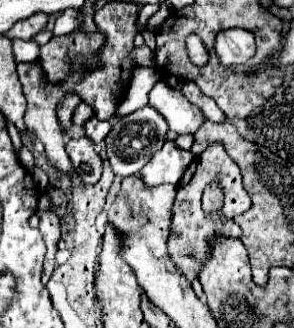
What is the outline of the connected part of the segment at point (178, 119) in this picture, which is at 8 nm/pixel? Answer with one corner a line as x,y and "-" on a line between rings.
159,81
149,93
149,105
155,107
169,123
169,129
177,135
193,135
203,125
203,111
189,103
181,91
171,89
165,81

